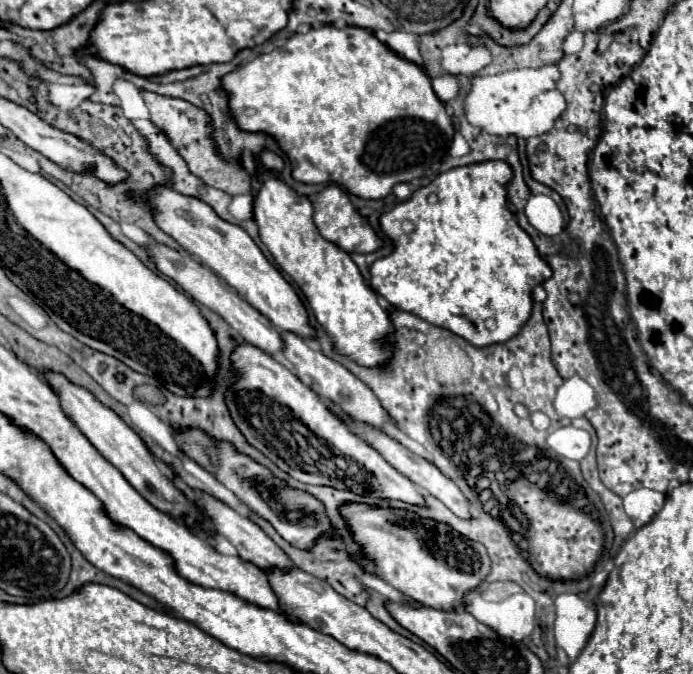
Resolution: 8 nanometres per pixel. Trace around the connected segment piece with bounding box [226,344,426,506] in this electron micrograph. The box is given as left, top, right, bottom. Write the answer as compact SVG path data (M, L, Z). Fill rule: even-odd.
M250 344L238 346L232 354L232 362L240 372L240 380L226 392L232 418L246 440L264 452L280 470L306 484L352 490L364 498L376 494L380 500L426 506L424 492L396 472L364 438L356 436L350 424L338 418L326 402L304 386L286 366Z

